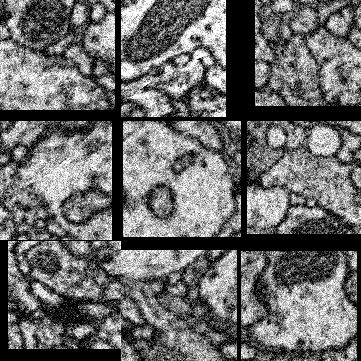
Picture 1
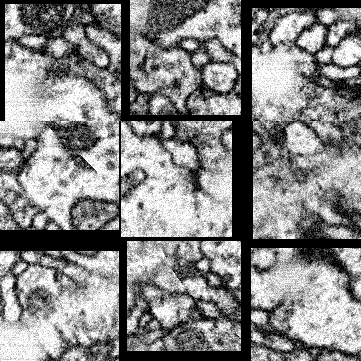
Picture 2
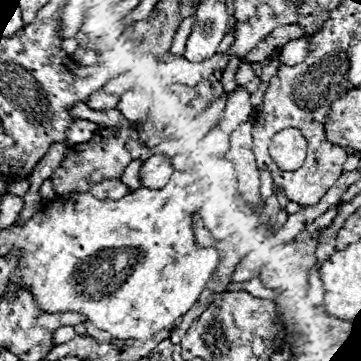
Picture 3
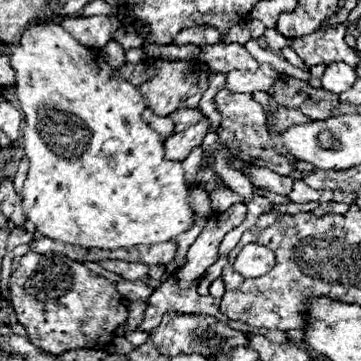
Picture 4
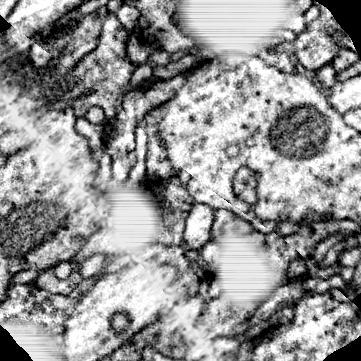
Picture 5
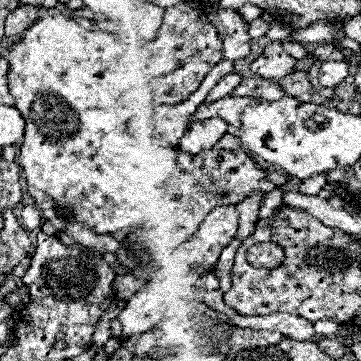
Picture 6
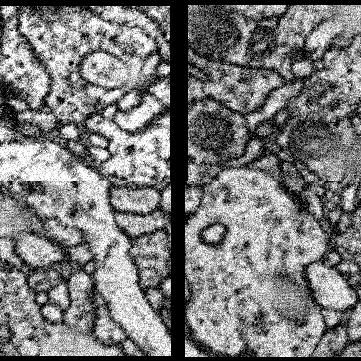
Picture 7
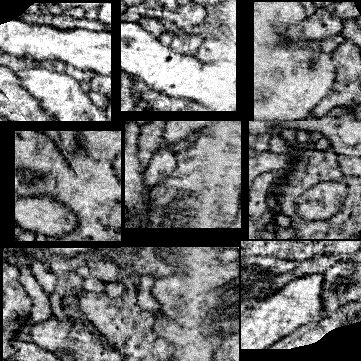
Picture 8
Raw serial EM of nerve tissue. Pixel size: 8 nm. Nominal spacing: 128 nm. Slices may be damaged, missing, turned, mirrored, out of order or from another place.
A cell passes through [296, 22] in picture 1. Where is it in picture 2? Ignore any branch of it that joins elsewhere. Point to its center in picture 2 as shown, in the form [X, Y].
[286, 29]

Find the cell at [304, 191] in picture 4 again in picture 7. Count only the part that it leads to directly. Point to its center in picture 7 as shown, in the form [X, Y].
[46, 121]

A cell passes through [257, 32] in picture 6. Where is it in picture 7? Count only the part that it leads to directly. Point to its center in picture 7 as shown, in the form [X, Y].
[58, 295]

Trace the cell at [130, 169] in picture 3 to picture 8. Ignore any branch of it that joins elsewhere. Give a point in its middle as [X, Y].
[184, 45]

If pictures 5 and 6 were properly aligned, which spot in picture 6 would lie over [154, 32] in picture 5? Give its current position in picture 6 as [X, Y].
[105, 298]

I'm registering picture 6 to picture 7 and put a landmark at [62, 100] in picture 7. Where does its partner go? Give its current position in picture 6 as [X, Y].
[306, 221]

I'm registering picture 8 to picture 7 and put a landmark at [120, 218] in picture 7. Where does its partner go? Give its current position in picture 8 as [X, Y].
[177, 103]

